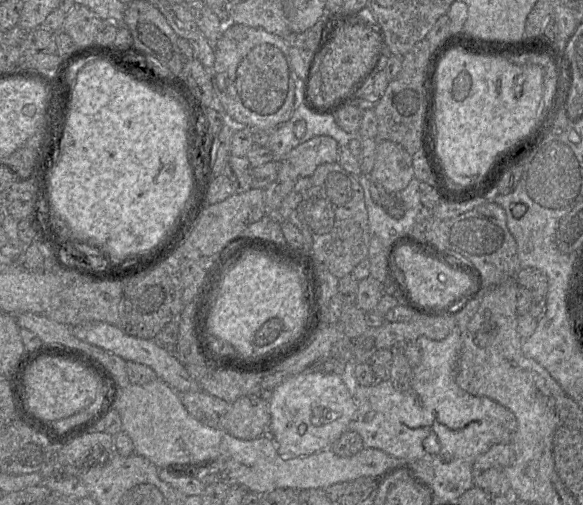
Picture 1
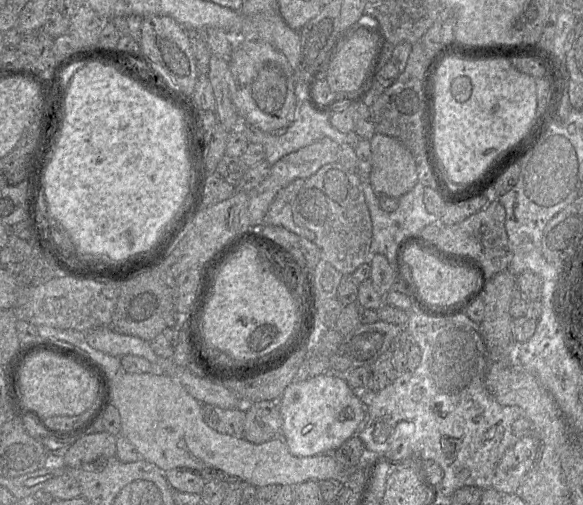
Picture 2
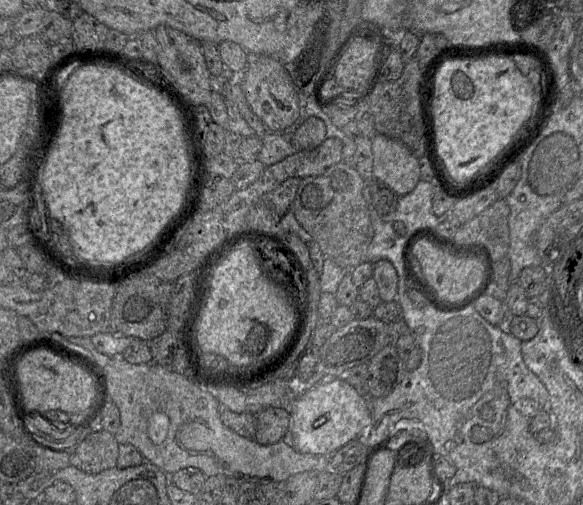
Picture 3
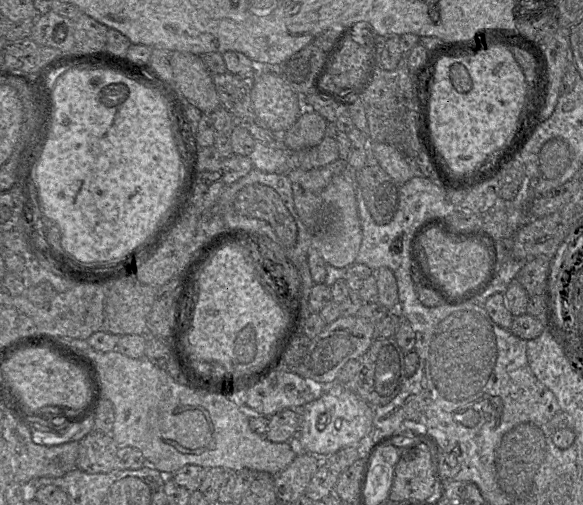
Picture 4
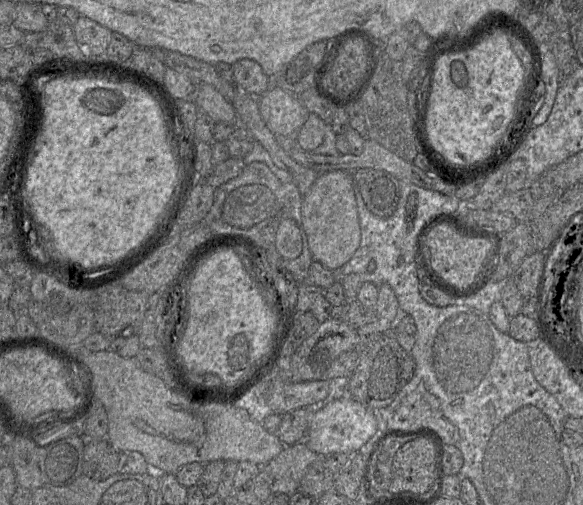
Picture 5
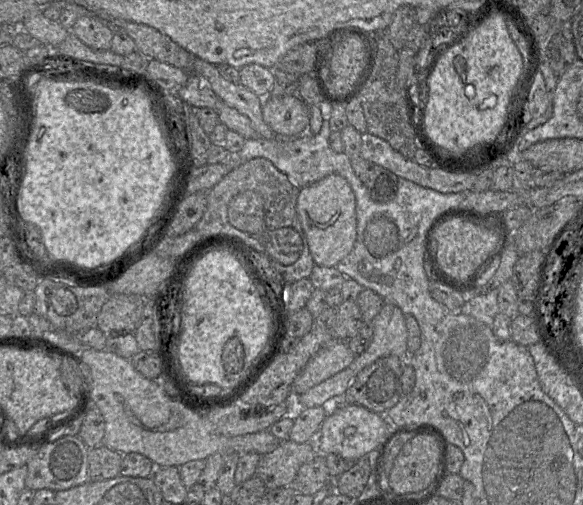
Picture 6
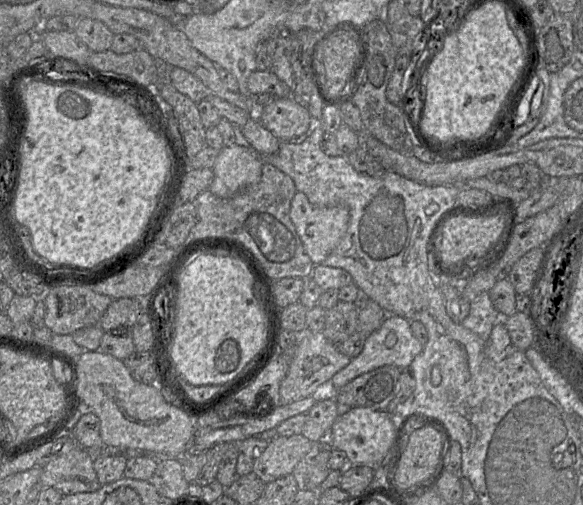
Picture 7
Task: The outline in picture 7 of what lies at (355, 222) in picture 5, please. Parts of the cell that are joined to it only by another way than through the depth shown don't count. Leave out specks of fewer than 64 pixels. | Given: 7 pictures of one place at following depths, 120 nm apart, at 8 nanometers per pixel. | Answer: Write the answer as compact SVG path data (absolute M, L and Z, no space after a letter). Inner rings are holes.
M297 191L290 218L312 262L321 264L347 231L350 212L346 206L318 207Z

